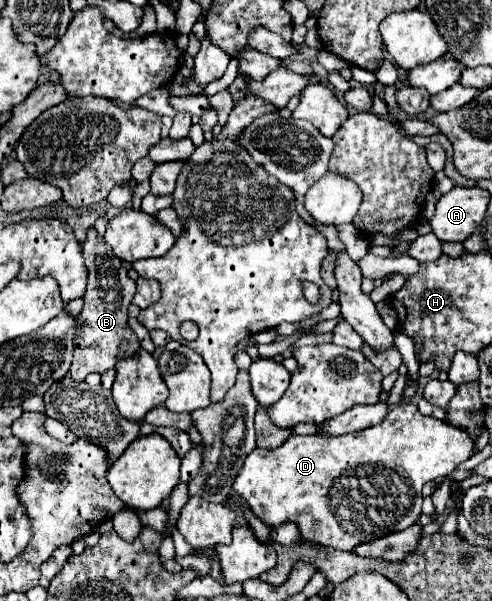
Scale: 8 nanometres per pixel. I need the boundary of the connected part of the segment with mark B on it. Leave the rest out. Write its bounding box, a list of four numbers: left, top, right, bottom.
[70,230,140,382]

